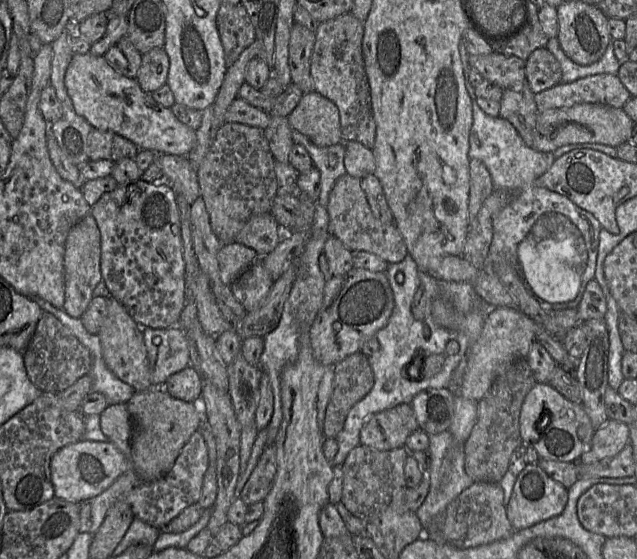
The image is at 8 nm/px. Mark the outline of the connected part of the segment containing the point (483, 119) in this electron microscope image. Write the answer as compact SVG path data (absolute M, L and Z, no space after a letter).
M463 38L459 43L459 54L473 109L469 158L485 165L494 190L505 190L512 194L511 202L493 220L493 238L486 265L493 267L495 260L505 259L523 278L544 311L566 309L555 304L559 302L580 303L587 283L594 278L599 234L603 227L593 214L561 194L537 187L535 181L550 169L556 159L572 150L592 149L613 158L617 158L617 150L599 143L568 144L550 153L527 147L509 121L500 116L490 117L478 106L475 88L469 81L471 67Z

